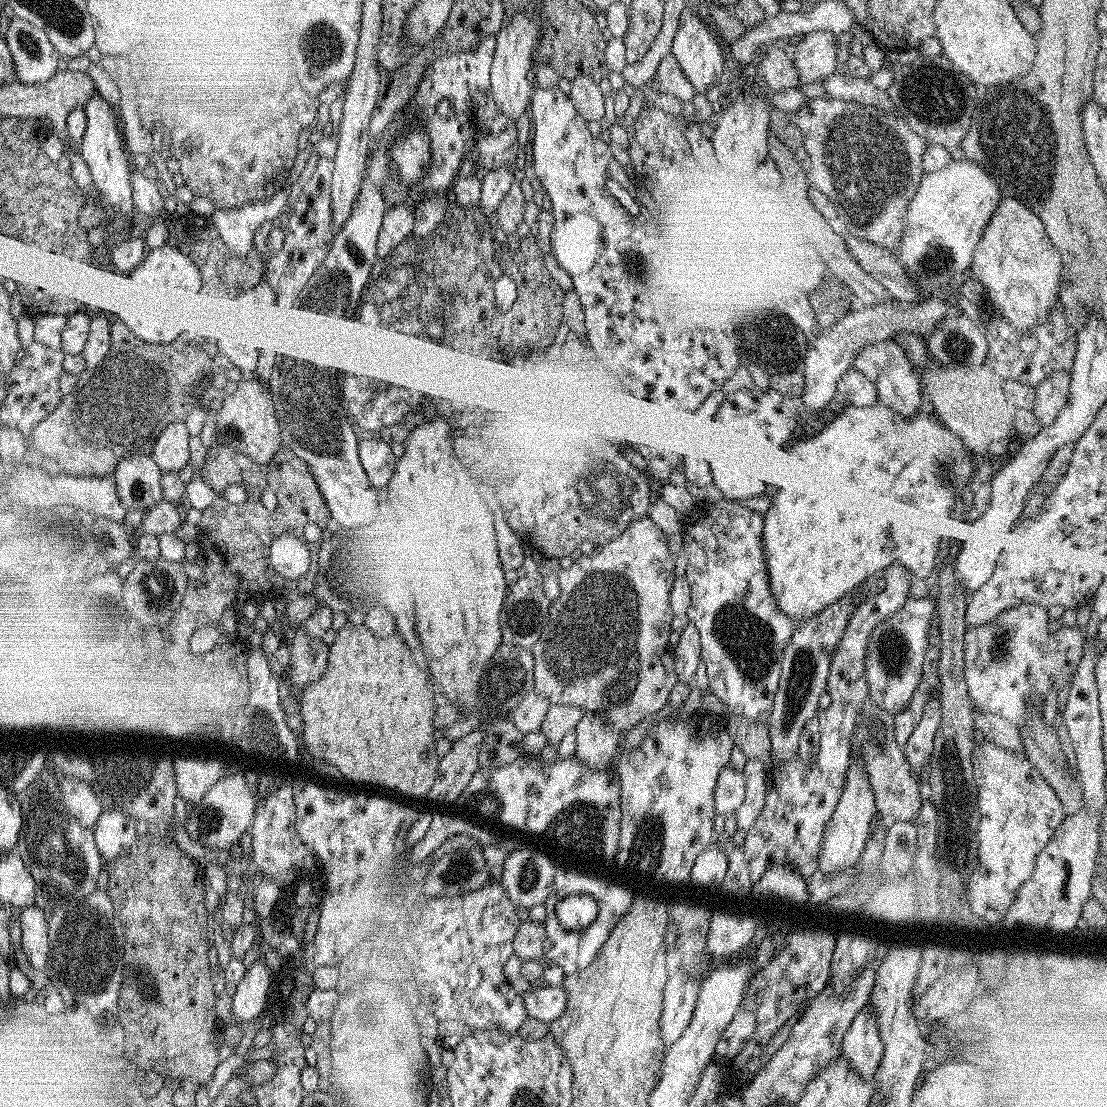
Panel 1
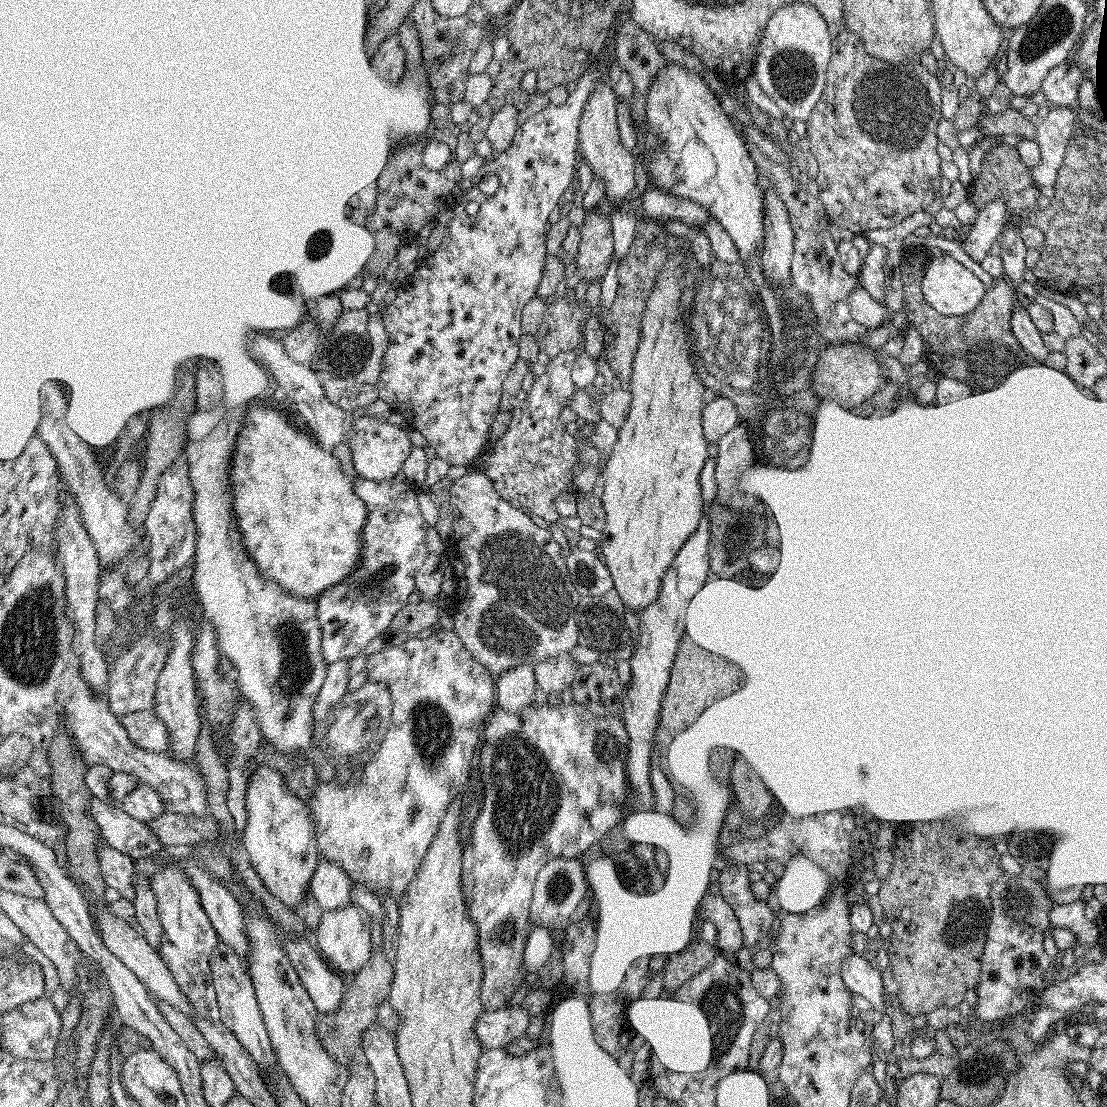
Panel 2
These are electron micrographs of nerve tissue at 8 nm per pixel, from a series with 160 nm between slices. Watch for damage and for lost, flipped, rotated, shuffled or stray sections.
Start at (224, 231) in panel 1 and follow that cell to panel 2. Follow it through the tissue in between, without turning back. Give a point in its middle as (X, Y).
(871, 274)

